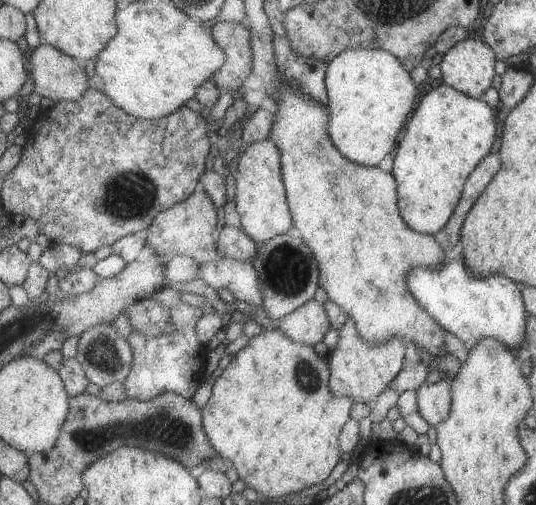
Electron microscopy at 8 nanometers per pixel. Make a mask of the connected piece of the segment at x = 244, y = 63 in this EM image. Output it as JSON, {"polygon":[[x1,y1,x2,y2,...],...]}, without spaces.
{"polygon":[[223,21,217,23,212,28,212,35,217,41,217,44,224,48,227,53,227,62,216,72,214,76,215,82,223,91,231,91,234,94,240,95,243,82,254,72,254,52,252,49,252,32,247,24,238,22]]}

